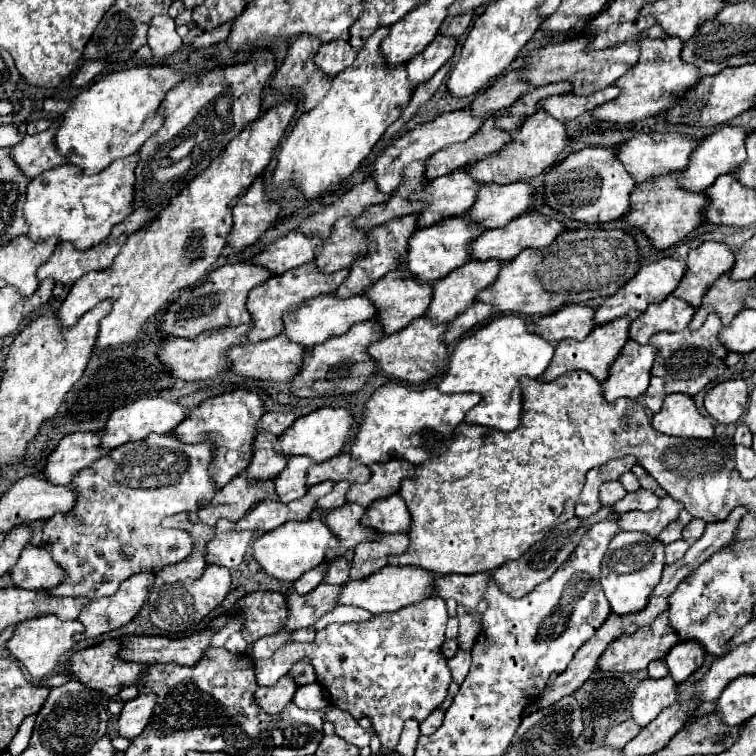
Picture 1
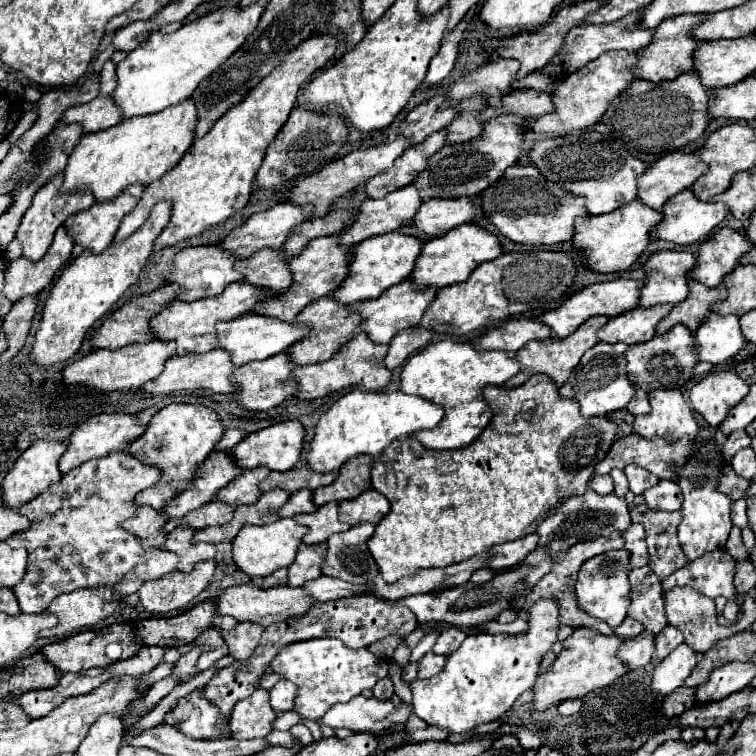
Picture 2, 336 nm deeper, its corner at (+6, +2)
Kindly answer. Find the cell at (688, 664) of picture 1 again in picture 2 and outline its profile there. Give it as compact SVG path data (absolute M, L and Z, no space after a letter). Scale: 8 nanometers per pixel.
M678 586L674 590L668 590L664 594L664 608L666 608L666 620L668 620L668 624L680 628L680 632L684 634L684 642L690 648L694 648L696 652L700 652L700 654L704 654L706 650L710 650L710 646L714 646L714 642L720 642L722 638L728 638L730 634L740 632L736 628L724 628L718 622L714 600L706 598L702 594L696 594L696 590L690 590L688 586L686 588Z

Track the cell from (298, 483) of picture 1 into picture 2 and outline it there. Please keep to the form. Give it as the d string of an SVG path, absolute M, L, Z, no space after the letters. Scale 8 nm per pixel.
M266 468L244 470L238 478L234 478L234 482L230 482L230 486L224 486L222 490L218 490L216 500L218 502L230 502L230 506L252 504L260 496L258 482L262 482L268 474L270 474L270 470L266 470Z

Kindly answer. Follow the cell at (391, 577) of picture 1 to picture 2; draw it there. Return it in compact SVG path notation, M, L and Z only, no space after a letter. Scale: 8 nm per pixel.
M254 584L232 586L232 588L226 588L222 594L218 594L216 602L218 602L218 614L232 616L236 622L252 622L252 624L262 624L262 626L282 622L282 620L290 620L290 618L300 618L308 612L310 606L316 604L306 594L306 590L290 588L290 586L284 586L284 584L268 588L268 590L254 586Z

